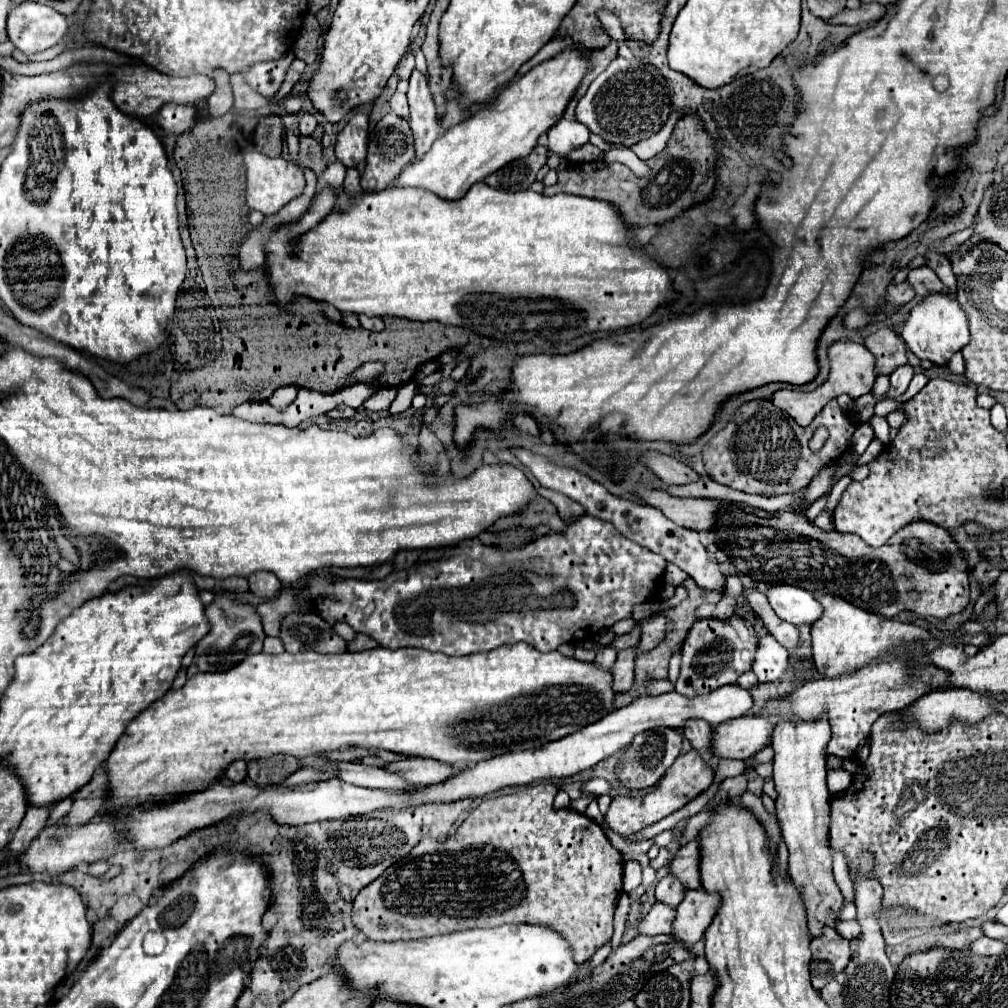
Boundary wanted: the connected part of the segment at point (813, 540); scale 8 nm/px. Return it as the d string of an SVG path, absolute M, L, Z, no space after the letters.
M727 507L721 511L717 521L717 545L725 551L739 573L749 575L765 585L793 583L805 591L825 591L847 599L849 603L879 613L883 617L895 617L901 611L913 611L923 617L947 619L949 615L961 613L969 603L969 563L963 549L957 547L955 539L947 529L933 523L917 521L897 531L883 547L873 549L857 535L841 535L837 531L821 531L805 519L803 513L783 511L777 519L757 519L755 515L743 513L739 507Z

